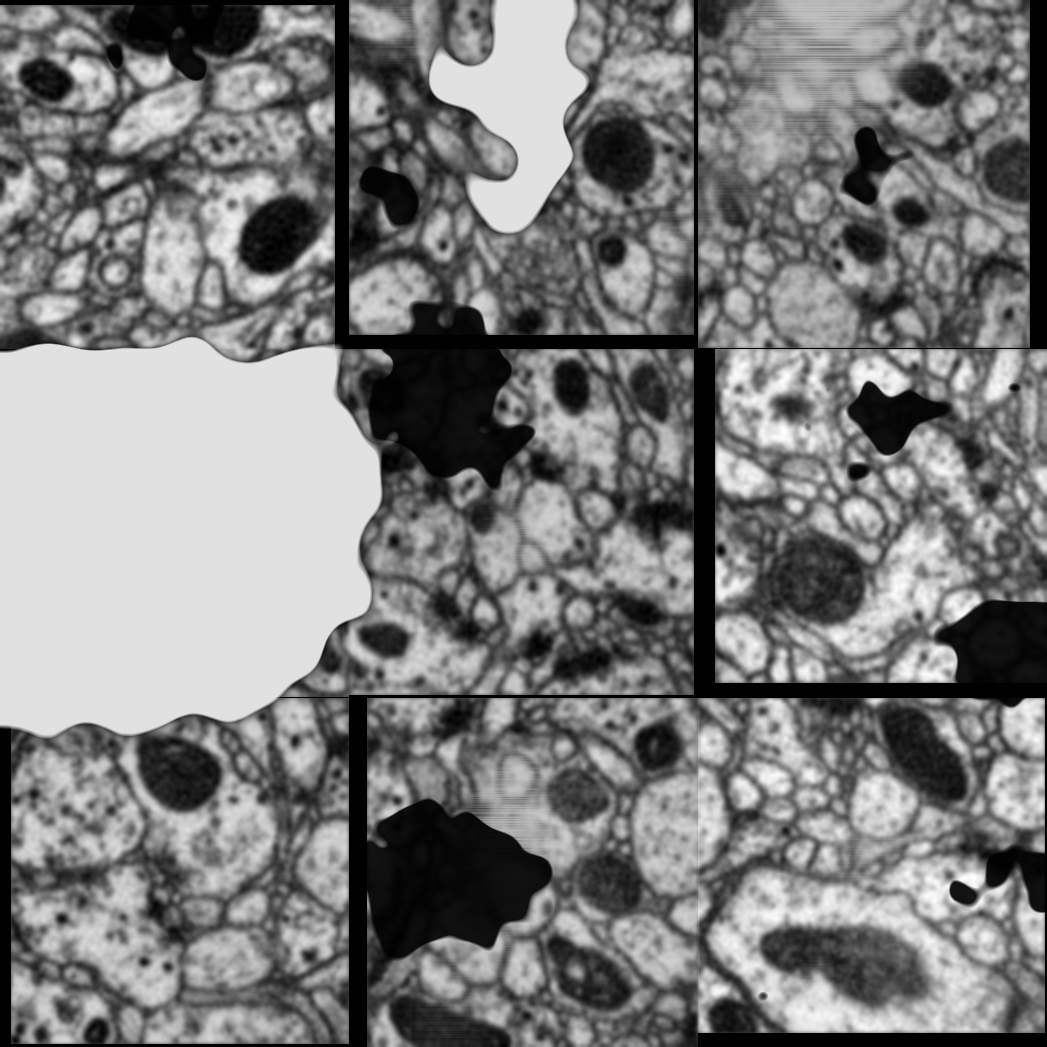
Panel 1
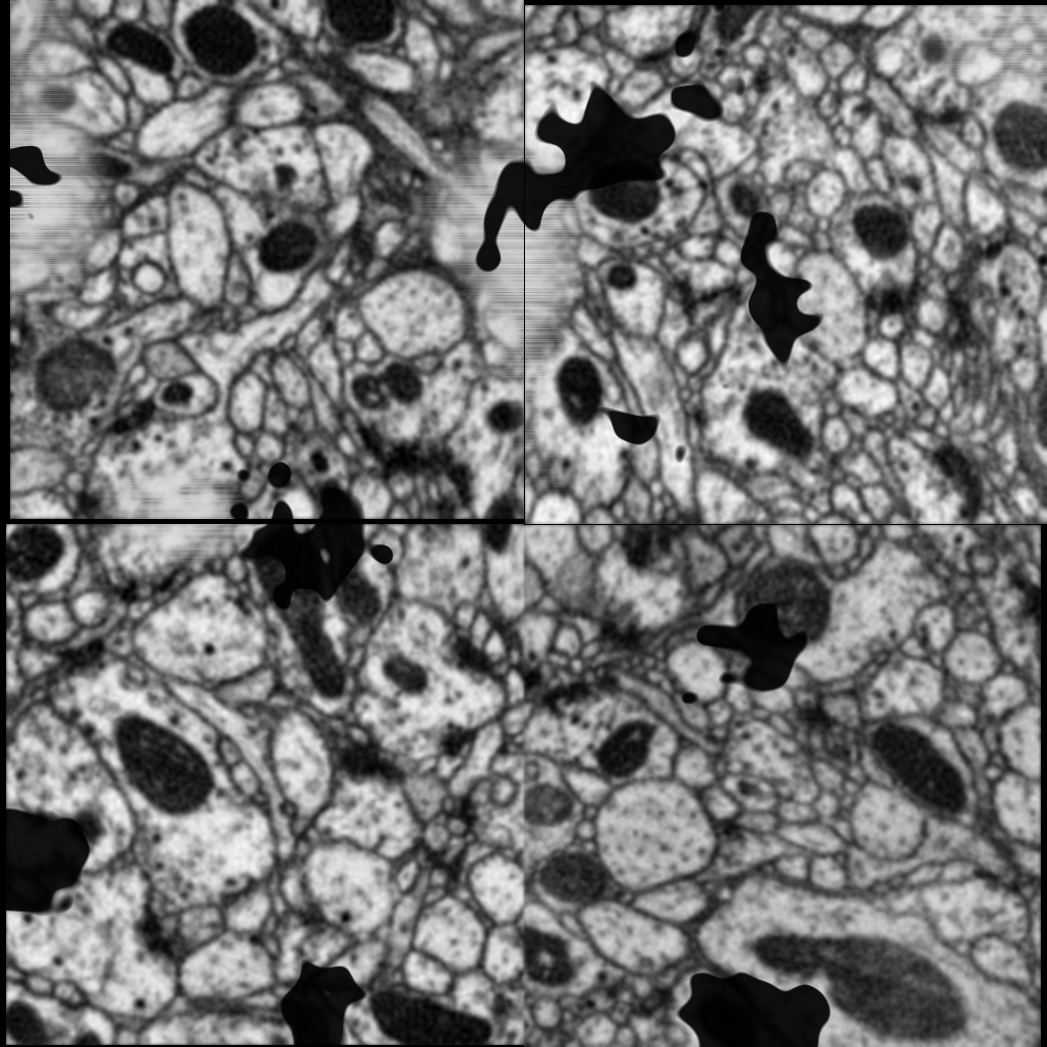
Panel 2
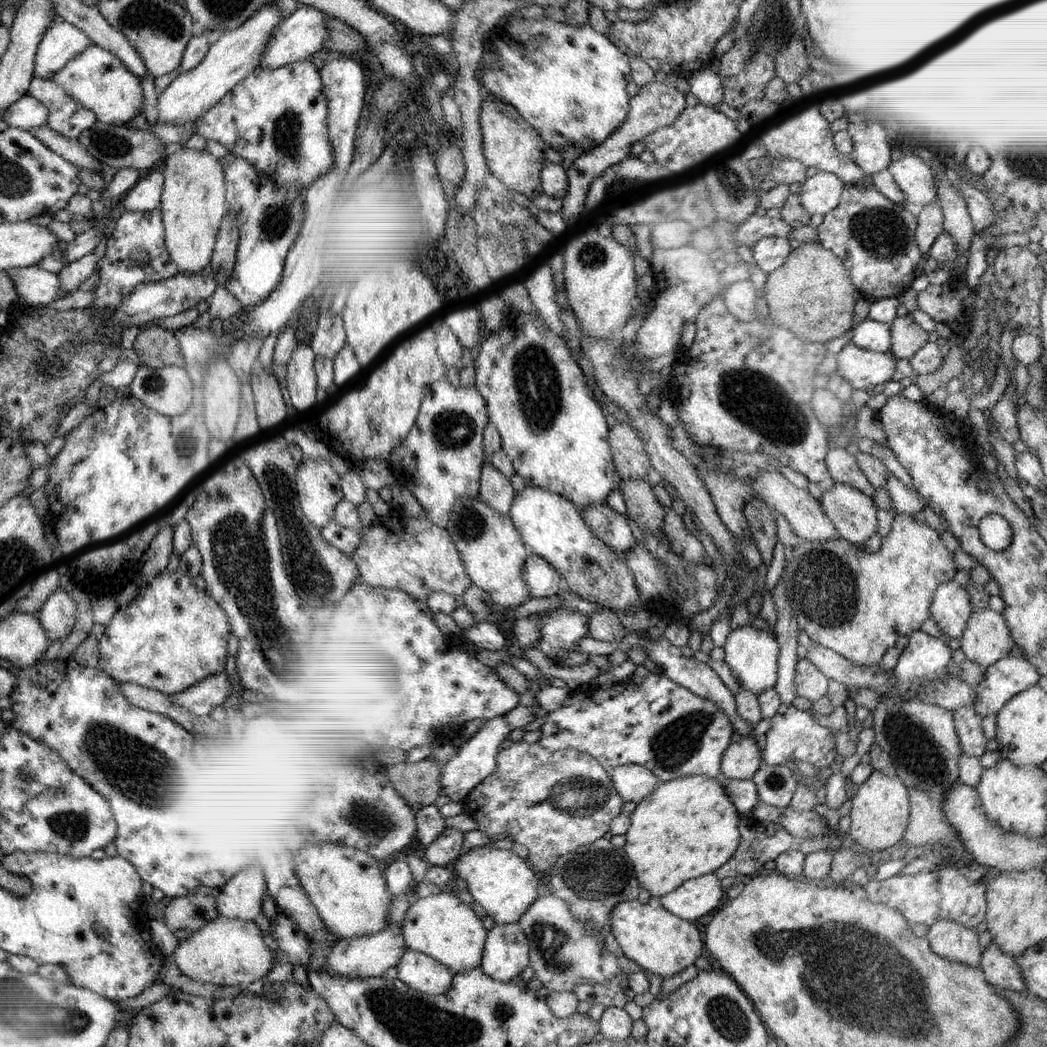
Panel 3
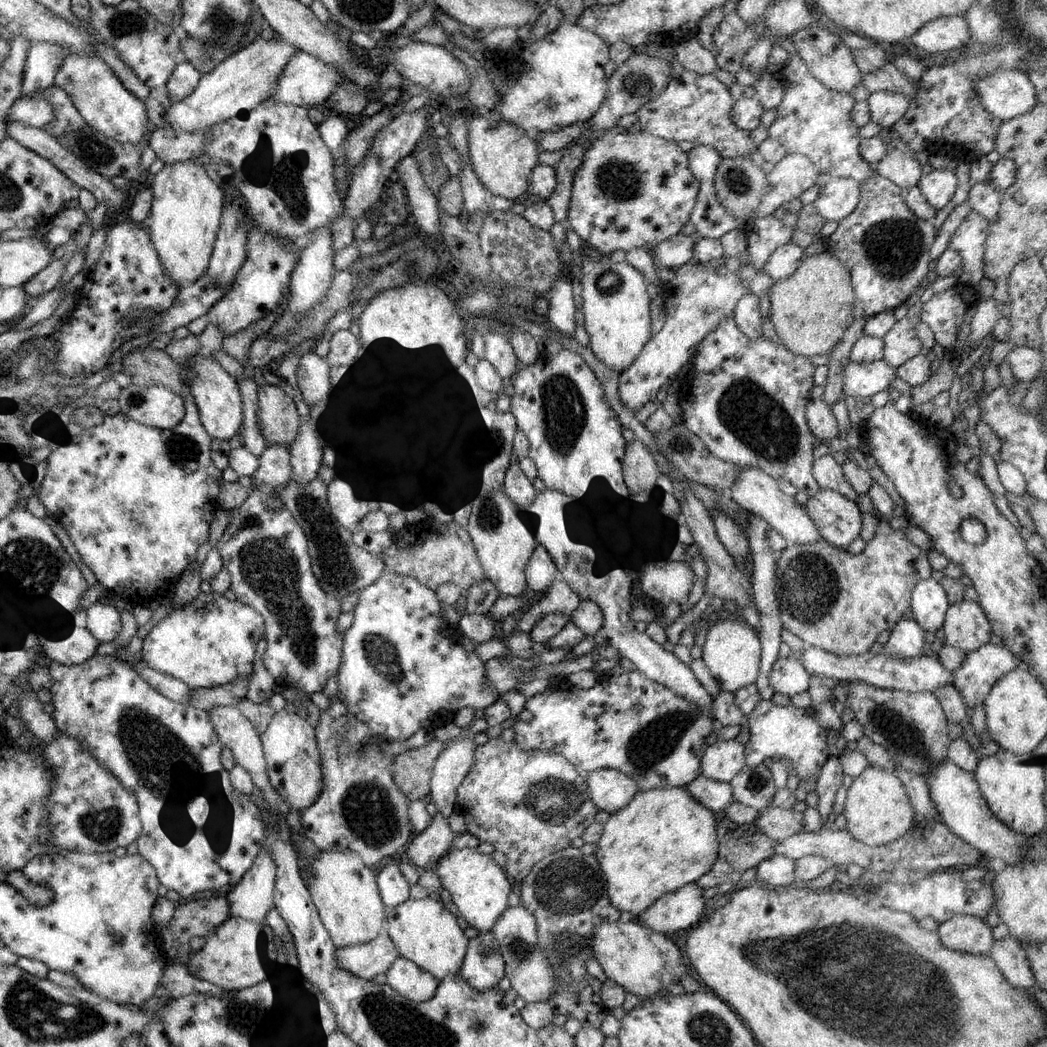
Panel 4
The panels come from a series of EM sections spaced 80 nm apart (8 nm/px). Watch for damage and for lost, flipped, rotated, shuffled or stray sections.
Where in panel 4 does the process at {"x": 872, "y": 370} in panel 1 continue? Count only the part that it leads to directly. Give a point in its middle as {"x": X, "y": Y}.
{"x": 863, "y": 381}

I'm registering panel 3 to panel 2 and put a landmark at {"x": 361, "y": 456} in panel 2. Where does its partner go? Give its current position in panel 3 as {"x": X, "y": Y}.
{"x": 310, "y": 448}

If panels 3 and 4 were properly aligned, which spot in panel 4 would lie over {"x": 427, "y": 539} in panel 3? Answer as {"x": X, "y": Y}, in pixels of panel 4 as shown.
{"x": 450, "y": 537}

